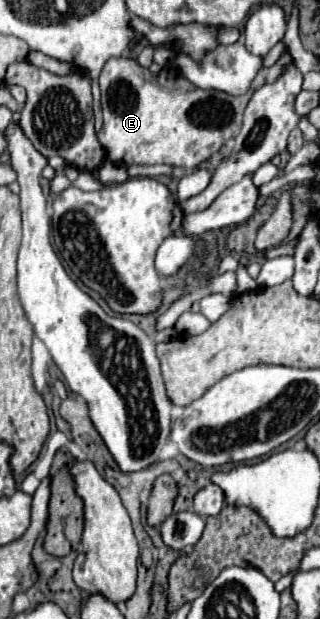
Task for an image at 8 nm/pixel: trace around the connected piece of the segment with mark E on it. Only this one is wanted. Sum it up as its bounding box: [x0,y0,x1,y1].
[97,52,291,168]

